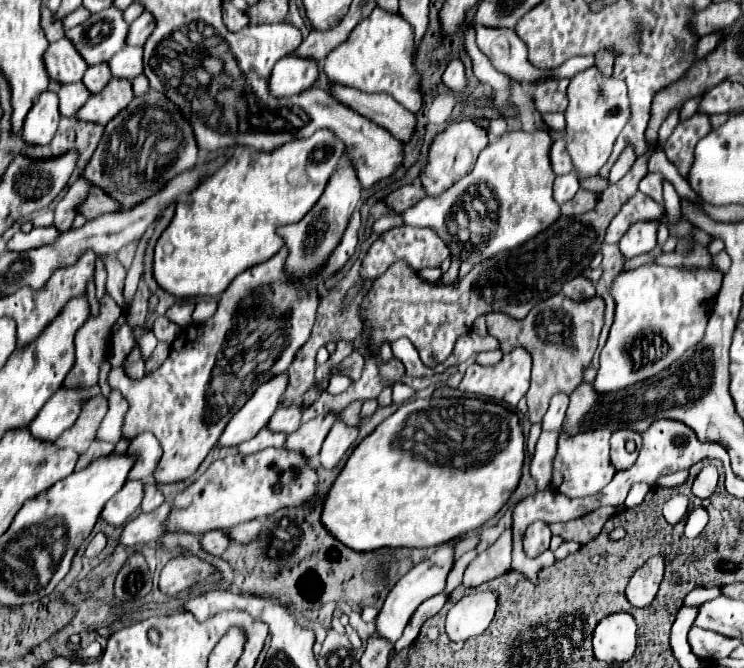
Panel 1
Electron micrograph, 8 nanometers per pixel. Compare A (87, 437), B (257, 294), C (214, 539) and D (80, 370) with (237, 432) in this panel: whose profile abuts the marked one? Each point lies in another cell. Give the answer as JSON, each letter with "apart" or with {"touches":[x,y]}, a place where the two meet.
{"A":"apart","B":{"touches":[246,402]},"C":"apart","D":"apart"}

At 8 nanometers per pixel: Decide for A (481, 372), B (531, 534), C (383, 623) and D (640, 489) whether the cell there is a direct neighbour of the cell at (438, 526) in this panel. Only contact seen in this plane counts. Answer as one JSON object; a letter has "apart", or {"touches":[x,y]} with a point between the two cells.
{"A":{"touches":[492,401]},"B":"apart","C":{"touches":[443,544]},"D":"apart"}

